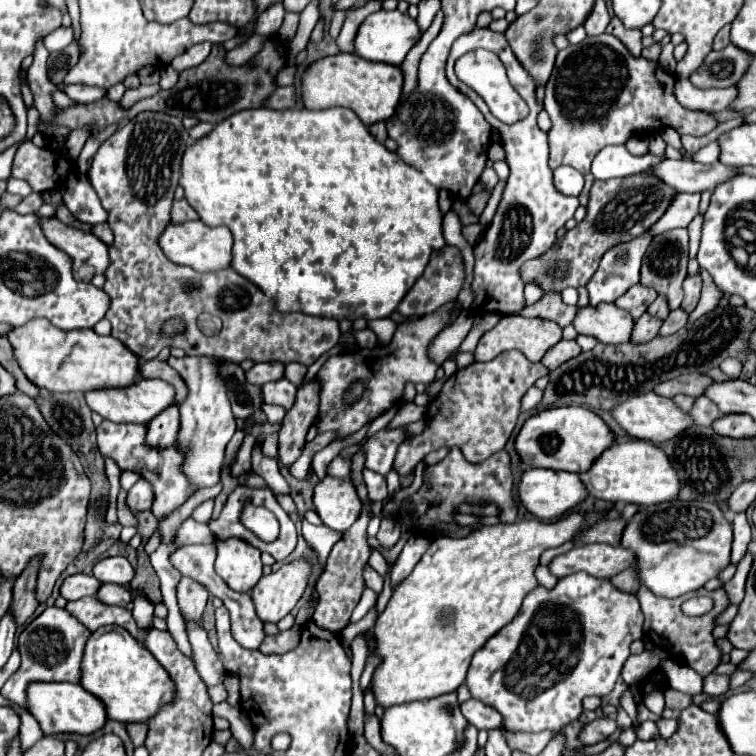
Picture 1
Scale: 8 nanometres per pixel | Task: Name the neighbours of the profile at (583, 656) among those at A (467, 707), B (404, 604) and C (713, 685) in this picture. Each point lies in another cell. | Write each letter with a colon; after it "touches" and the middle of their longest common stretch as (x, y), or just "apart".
A: touches (490, 707)
B: touches (498, 630)
C: apart

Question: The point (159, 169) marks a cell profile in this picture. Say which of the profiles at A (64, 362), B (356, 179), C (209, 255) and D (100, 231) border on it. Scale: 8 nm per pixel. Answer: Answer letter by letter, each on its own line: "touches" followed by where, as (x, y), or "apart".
A: touches (127, 346)
B: touches (274, 300)
C: touches (181, 263)
D: touches (112, 233)

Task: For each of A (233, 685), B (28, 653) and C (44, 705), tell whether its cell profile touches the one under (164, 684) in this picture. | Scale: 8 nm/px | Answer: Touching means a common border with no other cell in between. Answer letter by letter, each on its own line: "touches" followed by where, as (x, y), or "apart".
A: apart
B: touches (82, 658)
C: touches (98, 699)

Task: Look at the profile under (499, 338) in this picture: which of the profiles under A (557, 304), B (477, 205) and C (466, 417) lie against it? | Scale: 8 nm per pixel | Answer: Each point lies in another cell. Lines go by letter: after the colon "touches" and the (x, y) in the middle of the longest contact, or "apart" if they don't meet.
A: touches (539, 317)
B: apart
C: touches (505, 351)

